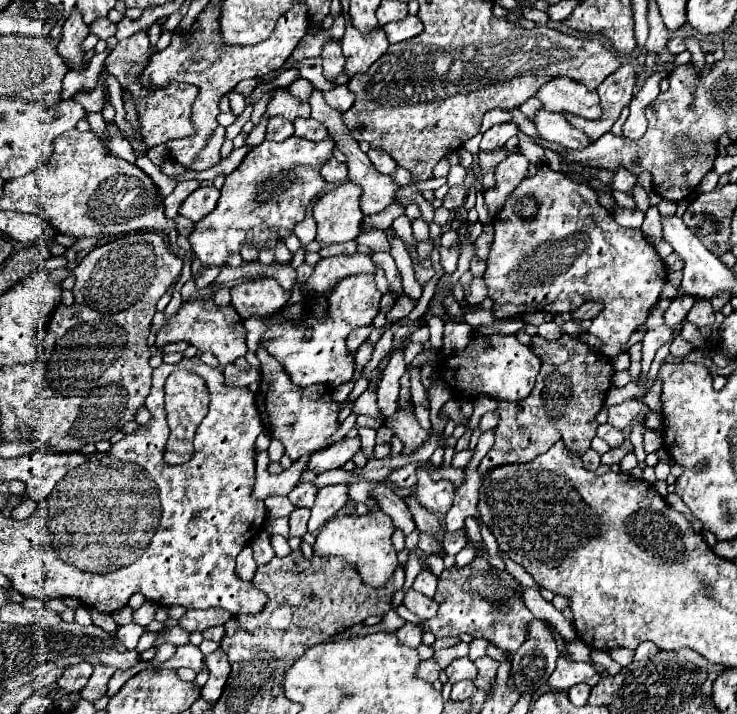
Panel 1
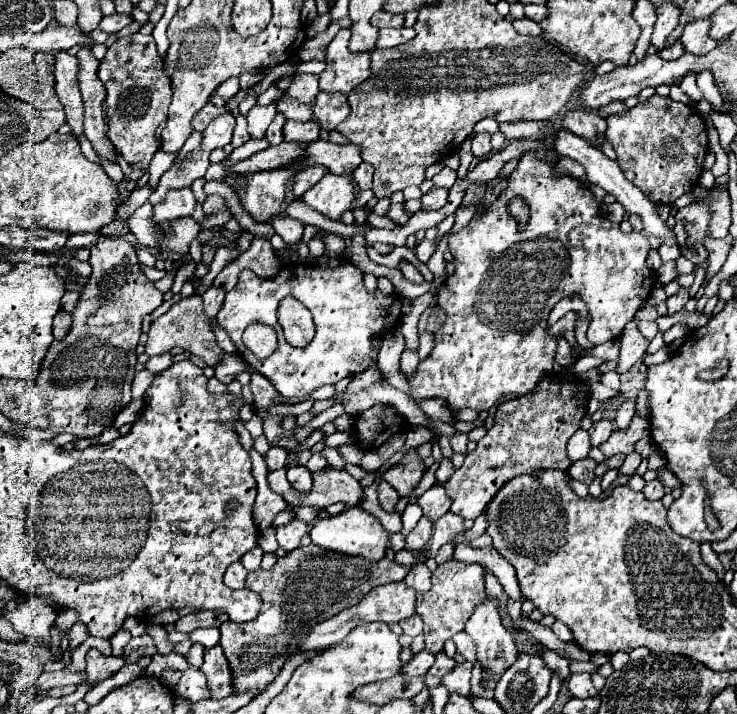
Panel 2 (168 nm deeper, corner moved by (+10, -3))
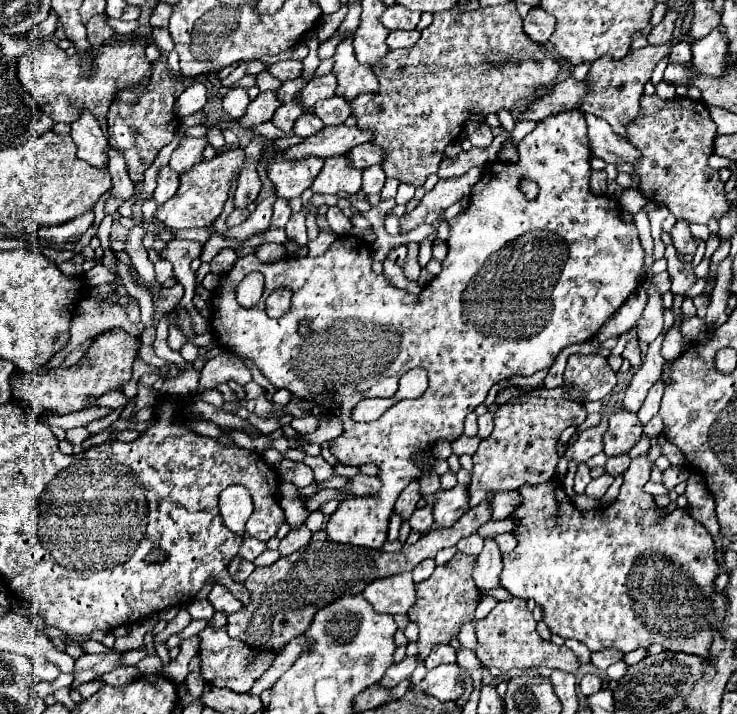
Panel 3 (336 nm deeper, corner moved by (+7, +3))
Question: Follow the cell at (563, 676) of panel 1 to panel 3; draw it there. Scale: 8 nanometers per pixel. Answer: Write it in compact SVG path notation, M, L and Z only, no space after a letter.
M584 675L582 677L582 681L580 681L580 691L588 697L588 695L592 695L592 693L596 693L596 691L600 691L602 689L602 679L598 677L598 675Z

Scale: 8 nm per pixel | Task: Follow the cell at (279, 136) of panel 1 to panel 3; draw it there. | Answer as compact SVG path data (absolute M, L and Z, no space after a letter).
M290 101L290 103L284 103L284 105L280 105L280 107L276 109L276 115L272 117L272 123L274 123L280 131L292 131L294 121L296 121L302 113L304 113L304 109L302 109L298 103Z

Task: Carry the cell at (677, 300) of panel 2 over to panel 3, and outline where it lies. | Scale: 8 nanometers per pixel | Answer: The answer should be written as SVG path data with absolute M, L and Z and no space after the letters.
M666 245L664 257L668 259L668 273L670 273L670 281L672 281L672 295L684 295L696 281L694 277L694 267L690 263L682 263L676 255L676 249L670 245Z

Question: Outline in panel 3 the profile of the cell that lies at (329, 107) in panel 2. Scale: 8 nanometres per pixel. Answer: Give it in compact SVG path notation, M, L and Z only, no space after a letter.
M334 95L332 99L322 99L314 105L314 113L324 121L324 125L340 125L350 117L348 99Z

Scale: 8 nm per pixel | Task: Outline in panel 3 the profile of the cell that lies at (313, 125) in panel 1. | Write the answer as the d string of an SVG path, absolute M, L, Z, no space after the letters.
M308 111L304 115L300 115L300 119L294 123L294 133L298 137L310 137L310 135L318 133L320 129L324 129L322 119L318 119L314 113L308 113Z

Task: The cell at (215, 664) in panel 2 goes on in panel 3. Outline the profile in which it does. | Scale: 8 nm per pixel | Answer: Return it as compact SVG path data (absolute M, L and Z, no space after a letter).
M206 627L200 631L200 657L202 657L202 677L208 683L214 683L218 687L228 687L230 691L248 693L248 689L254 685L254 681L272 663L274 653L250 649L246 643L242 643L238 639L230 639L226 633L226 627L222 627L222 629Z

